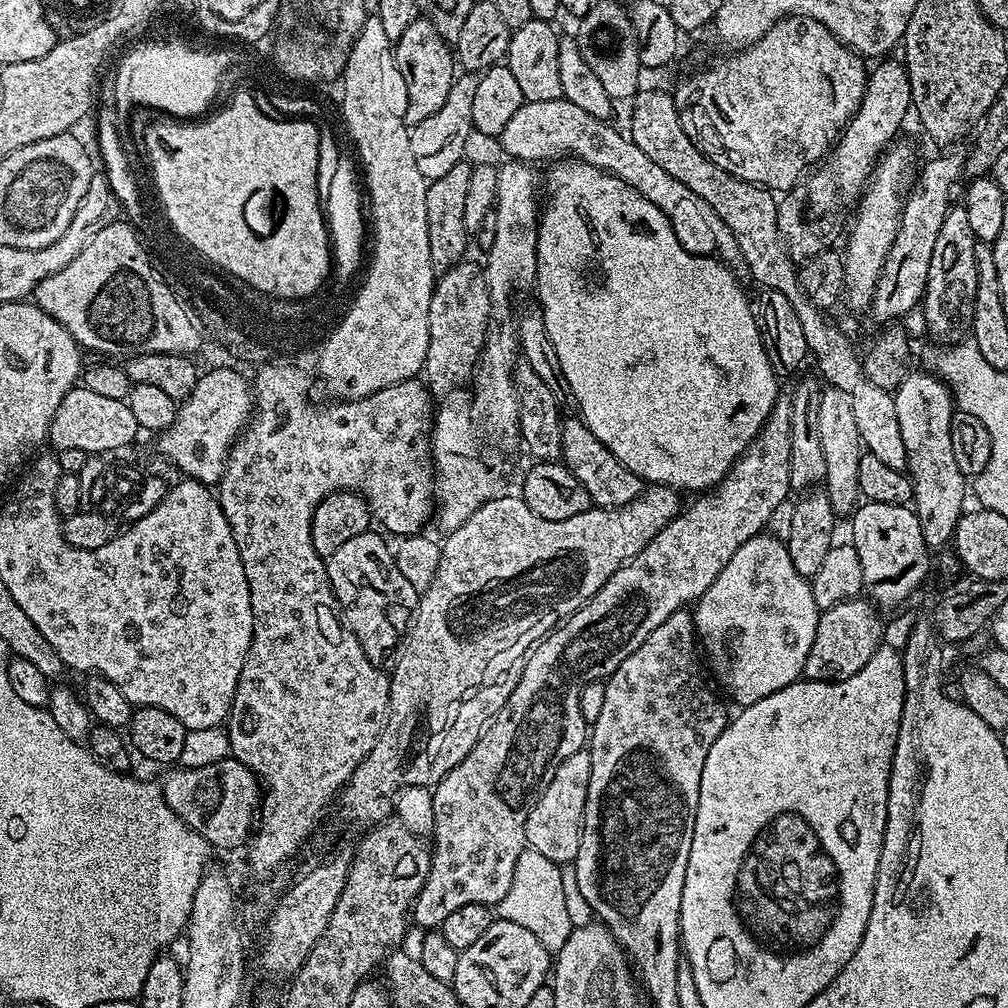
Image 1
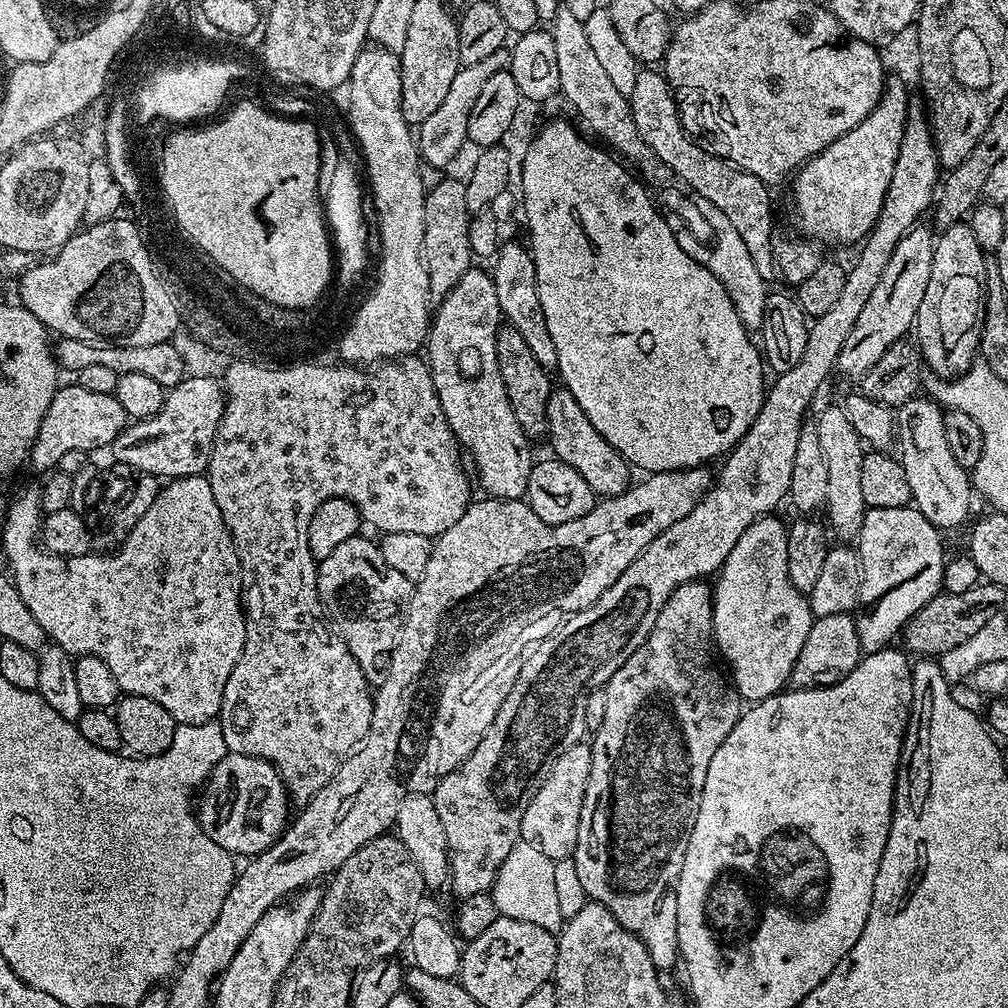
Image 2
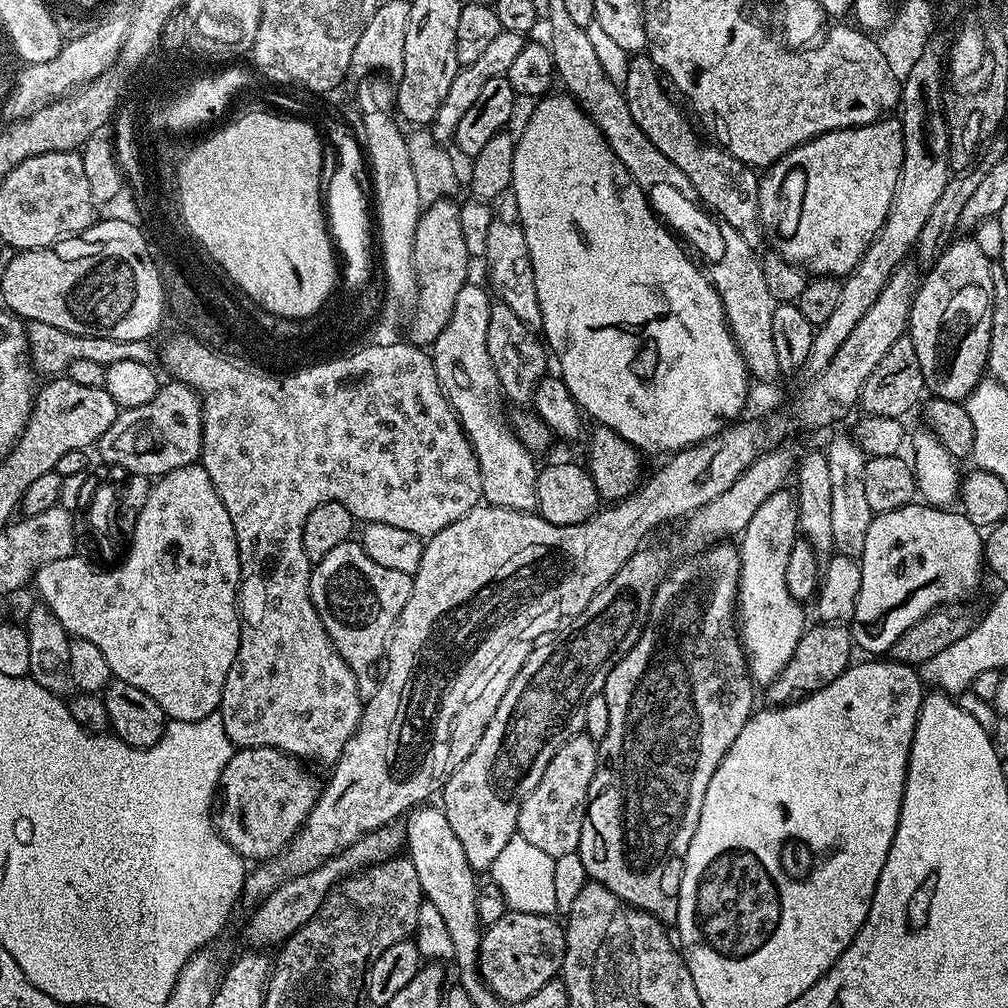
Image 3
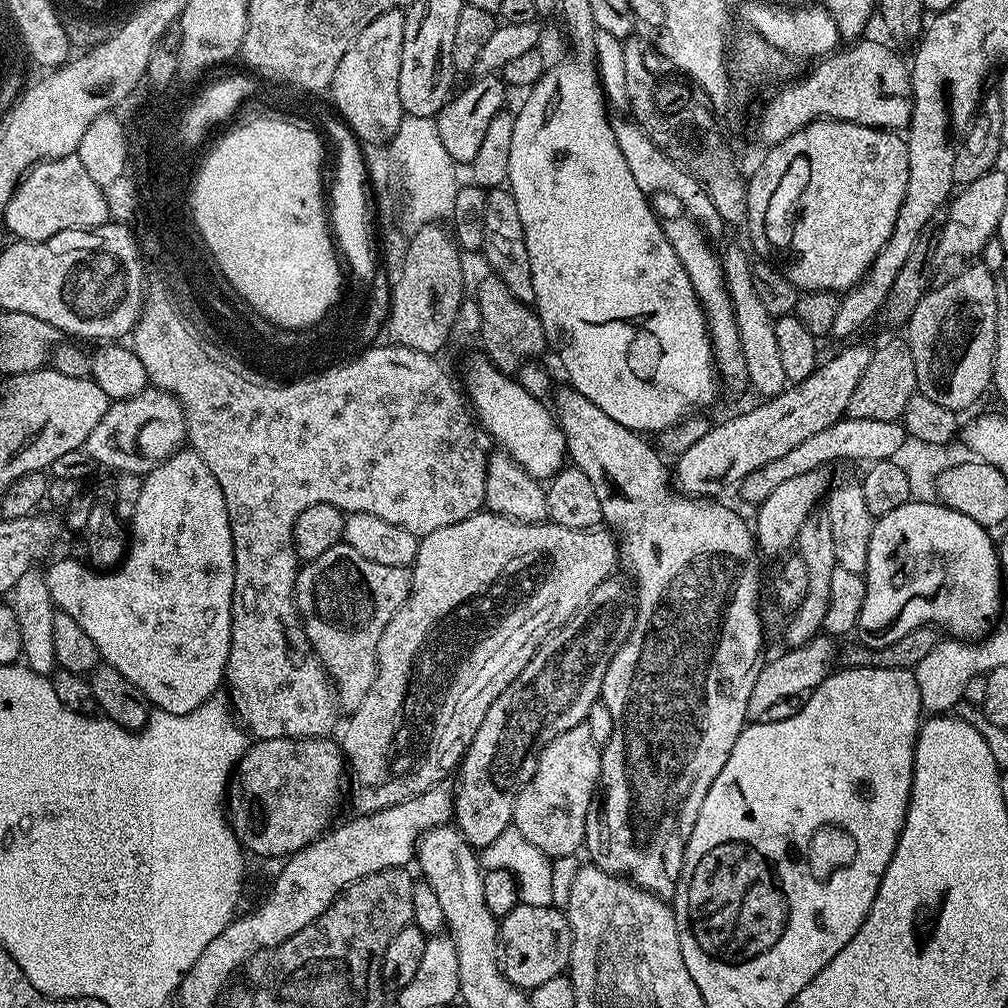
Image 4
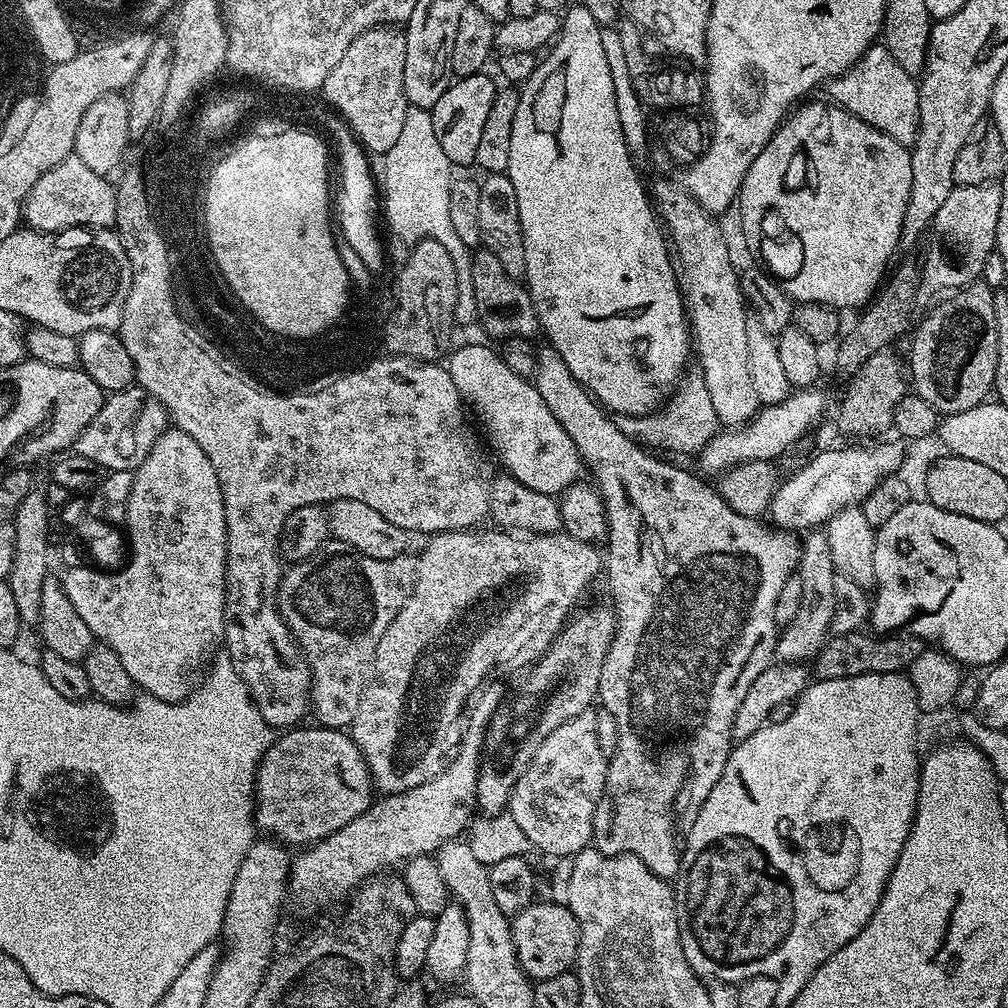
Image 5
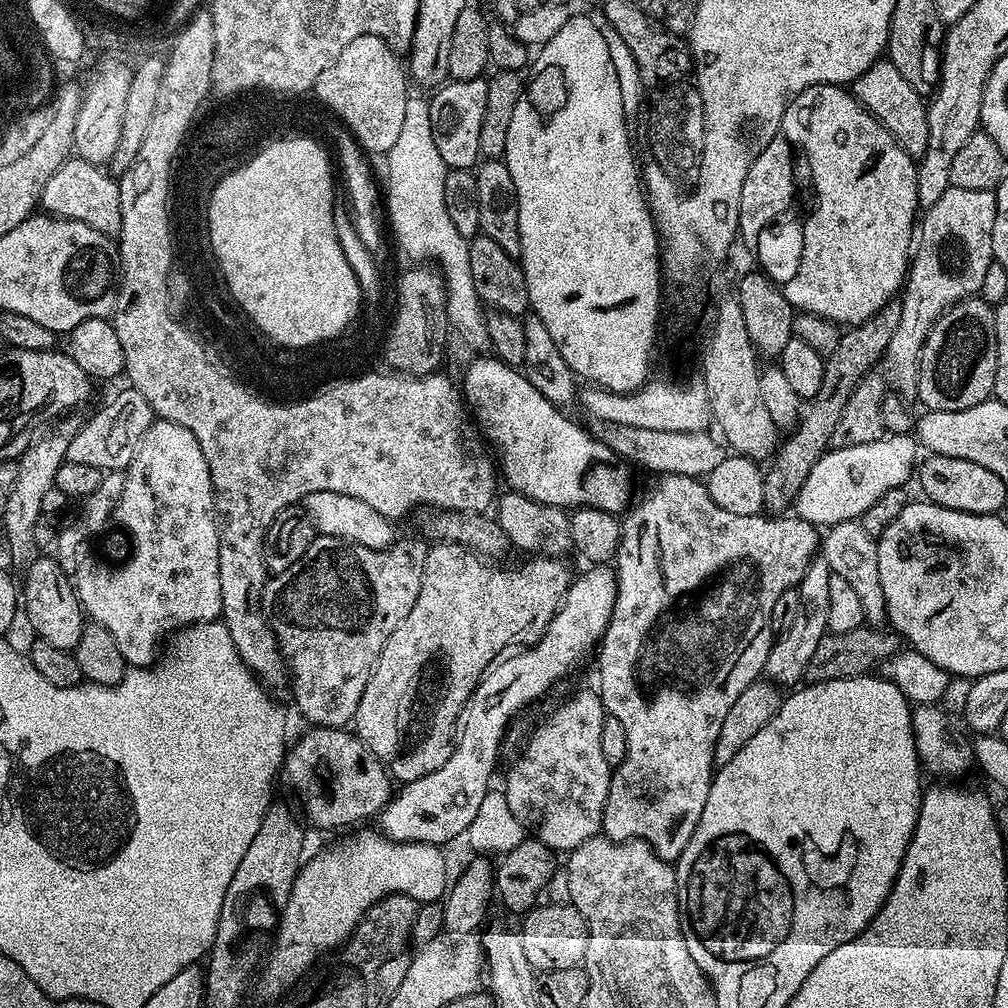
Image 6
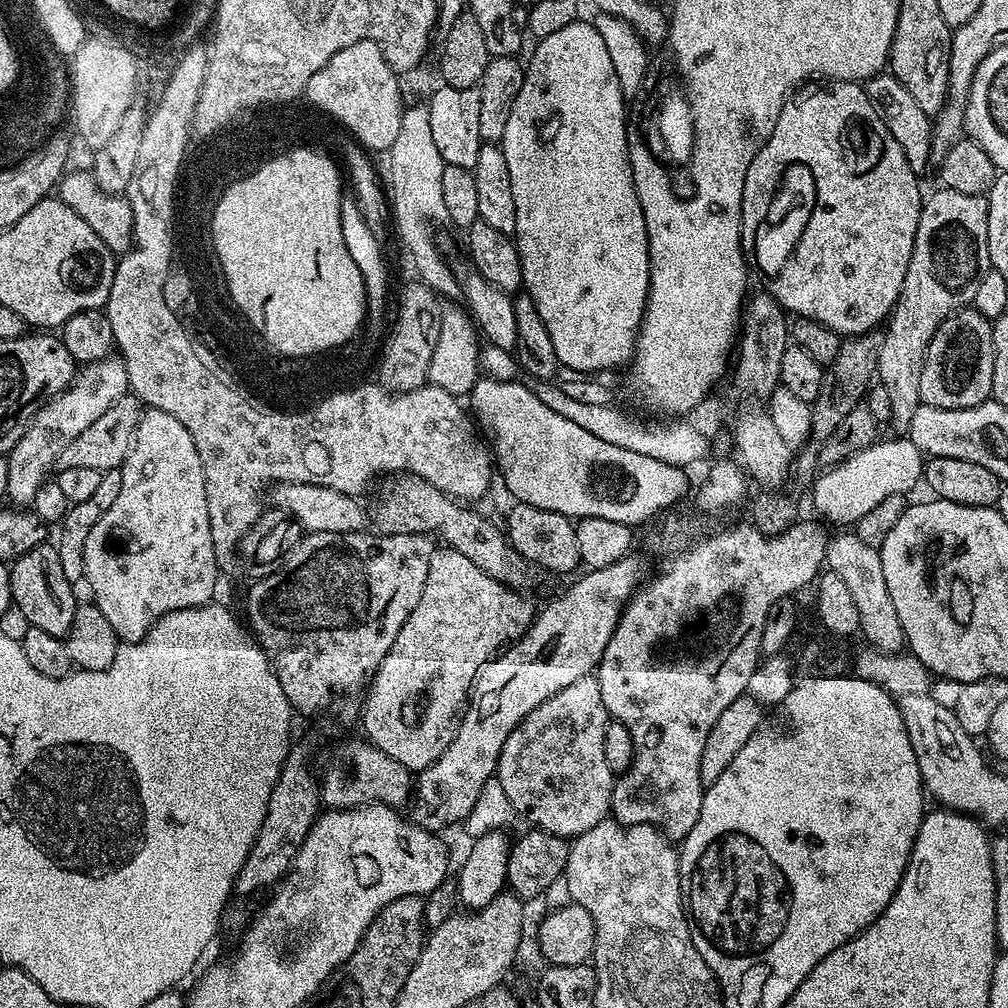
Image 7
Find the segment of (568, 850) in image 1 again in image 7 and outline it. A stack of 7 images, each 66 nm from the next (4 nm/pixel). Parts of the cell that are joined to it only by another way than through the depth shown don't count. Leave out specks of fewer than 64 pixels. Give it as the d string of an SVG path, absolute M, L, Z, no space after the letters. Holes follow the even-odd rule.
M595 675L578 678L578 682L573 682L572 685L566 686L566 690L558 690L558 694L546 698L546 702L542 702L542 706L530 710L530 714L526 714L526 718L522 718L522 722L512 731L510 738L506 738L494 773L495 779L502 782L502 790L506 790L506 798L510 798L510 806L517 817L521 816L522 819L529 820L532 823L529 825L533 829L565 838L575 838L586 834L586 830L598 826L598 822L609 819L612 806L612 786L614 783L614 773L610 770L610 766L606 766L605 739L606 726L609 719L606 706L602 702L600 683L596 680Z

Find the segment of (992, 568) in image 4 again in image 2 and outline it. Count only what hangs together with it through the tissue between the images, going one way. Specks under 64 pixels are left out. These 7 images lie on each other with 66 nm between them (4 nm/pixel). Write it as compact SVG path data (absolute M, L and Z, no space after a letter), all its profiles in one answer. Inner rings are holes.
M915 507L868 508L864 514L862 530L858 537L860 554L860 570L862 583L860 586L860 616L855 617L860 647L865 653L877 652L889 647L892 640L901 635L908 620L926 606L935 596L939 596L944 584L944 540L941 529L932 525Z

